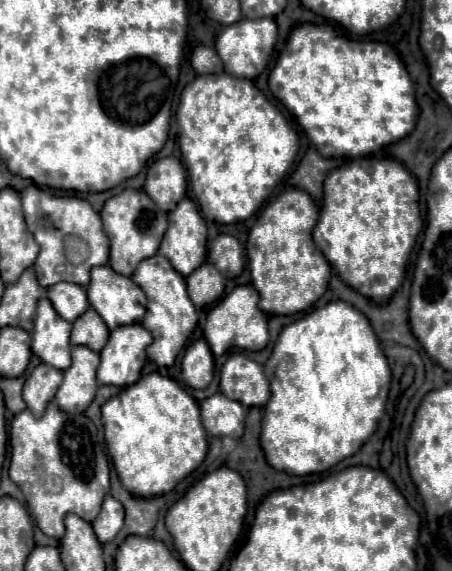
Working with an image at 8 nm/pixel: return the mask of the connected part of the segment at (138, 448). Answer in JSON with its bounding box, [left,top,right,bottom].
[102,372,208,498]

